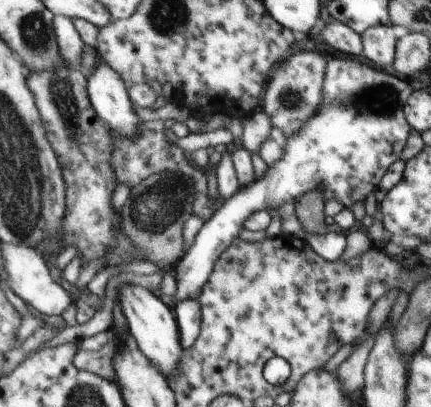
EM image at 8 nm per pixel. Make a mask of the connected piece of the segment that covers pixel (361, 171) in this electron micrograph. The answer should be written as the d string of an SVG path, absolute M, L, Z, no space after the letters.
M349 56L344 59L330 59L328 62L325 74L326 98L321 102L318 116L314 115L296 136L285 139L284 154L281 160L268 169L262 180L255 181L246 188L240 188L233 197L226 200L221 209L218 209L212 220L202 226L192 248L173 268L177 276L177 293L171 301L173 305L199 298L222 253L232 244L234 238L244 228L245 222L254 213L259 210L278 211L285 202L297 200L306 193L313 193L314 189L323 190L326 202L340 199L350 209L354 202L364 200L371 190L379 191L384 174L390 170L390 166L396 160L401 158L414 129L405 113L405 106L409 104L409 98L415 91L412 90L412 86L406 80L390 72L384 72L384 69L362 64L358 60L352 60Z

